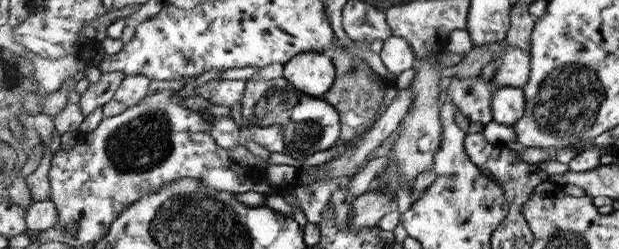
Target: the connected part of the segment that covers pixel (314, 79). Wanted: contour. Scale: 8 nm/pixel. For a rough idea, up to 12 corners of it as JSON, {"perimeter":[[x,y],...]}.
{"perimeter":[[306,52],[283,65],[283,76],[320,98],[334,87],[331,54]]}

